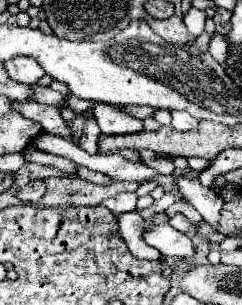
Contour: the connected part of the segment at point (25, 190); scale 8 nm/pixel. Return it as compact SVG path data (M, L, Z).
M35 180L35 182L29 182L27 186L22 187L17 191L17 197L23 201L23 203L37 203L41 197L47 191L44 180Z

